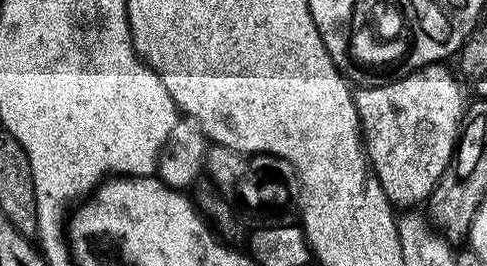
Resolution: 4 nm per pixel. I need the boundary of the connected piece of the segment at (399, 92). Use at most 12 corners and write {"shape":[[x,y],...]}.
{"shape":[[442,62],[354,92],[391,205],[428,201],[464,101]]}

